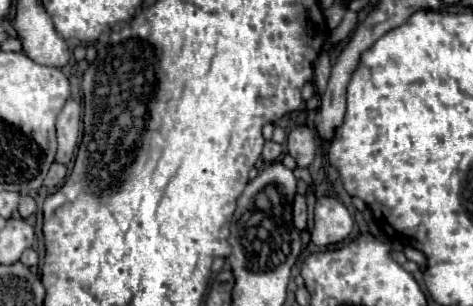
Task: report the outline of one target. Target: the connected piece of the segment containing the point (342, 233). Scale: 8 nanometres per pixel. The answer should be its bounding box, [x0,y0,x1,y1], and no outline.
[312,196,352,246]

